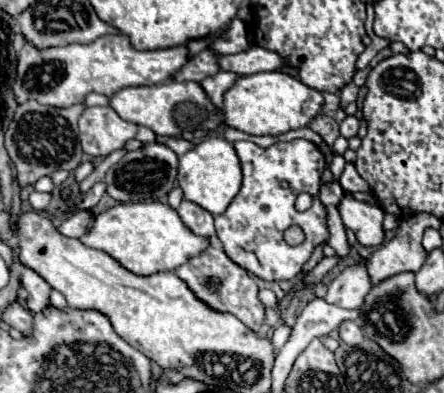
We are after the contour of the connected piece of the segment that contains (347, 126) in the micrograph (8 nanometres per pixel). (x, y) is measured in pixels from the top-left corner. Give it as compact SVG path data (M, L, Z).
M346 116L344 122L340 122L340 134L344 138L352 138L358 132L358 118L356 116Z

